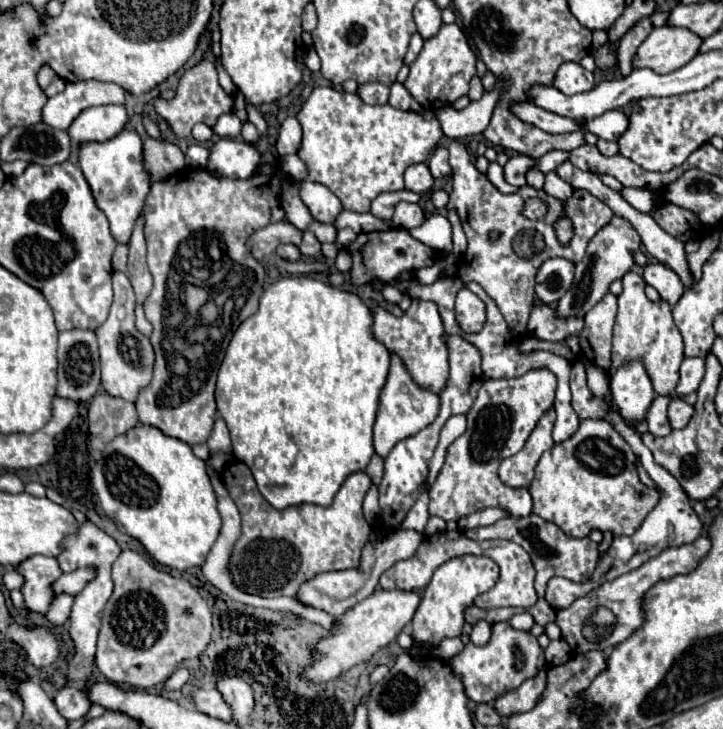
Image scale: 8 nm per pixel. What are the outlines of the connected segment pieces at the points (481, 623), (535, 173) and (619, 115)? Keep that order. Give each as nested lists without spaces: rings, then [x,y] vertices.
[[[478,620],[478,622],[474,624],[472,634],[470,634],[472,642],[474,642],[474,644],[484,644],[484,640],[488,640],[488,636],[490,636],[490,624],[488,624],[486,620]]]
[[[530,168],[526,172],[526,180],[528,180],[528,186],[541,190],[544,186],[544,174],[538,170],[538,168]]]
[[[620,110],[604,112],[604,116],[598,116],[596,120],[586,120],[584,128],[602,140],[616,142],[628,130],[628,116]]]

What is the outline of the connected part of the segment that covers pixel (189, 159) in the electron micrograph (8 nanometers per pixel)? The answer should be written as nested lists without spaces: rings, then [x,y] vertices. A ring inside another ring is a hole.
[[[190,144],[188,146],[188,150],[185,153],[185,162],[188,167],[196,169],[200,167],[200,169],[206,168],[206,162],[208,162],[208,148],[206,146],[202,146],[202,144]]]

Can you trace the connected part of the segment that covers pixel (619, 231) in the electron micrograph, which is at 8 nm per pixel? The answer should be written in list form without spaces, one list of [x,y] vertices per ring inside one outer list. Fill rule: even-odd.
[[[614,216],[610,220],[610,224],[606,224],[588,244],[586,256],[580,264],[576,264],[574,270],[574,282],[570,286],[570,290],[558,300],[556,304],[556,316],[558,318],[584,318],[586,312],[590,312],[594,308],[594,304],[608,292],[610,284],[616,278],[622,278],[632,266],[634,266],[634,258],[632,254],[640,248],[640,236],[636,236],[636,230],[632,228],[632,224],[628,224],[628,220]]]

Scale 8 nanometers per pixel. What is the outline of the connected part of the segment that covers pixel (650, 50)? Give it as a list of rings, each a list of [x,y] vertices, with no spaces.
[[[654,28],[632,56],[632,68],[650,68],[668,74],[682,68],[698,54],[702,38],[688,28]]]

